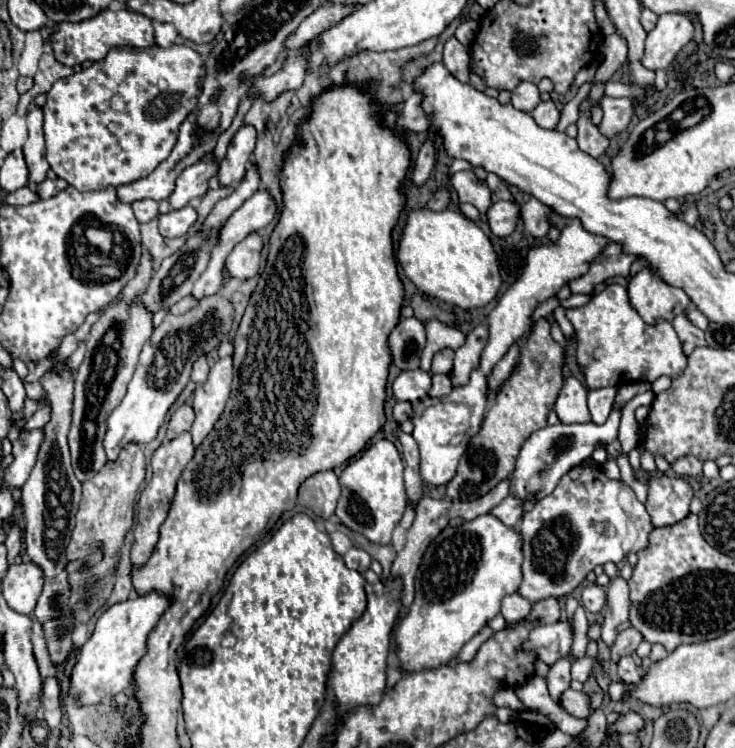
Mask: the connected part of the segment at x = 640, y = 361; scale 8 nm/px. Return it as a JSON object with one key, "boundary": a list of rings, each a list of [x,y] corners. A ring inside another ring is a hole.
{"boundary":[[[608,284],[586,306],[566,310],[566,316],[578,334],[578,364],[584,368],[590,390],[620,386],[630,380],[654,382],[658,376],[670,376],[674,380],[682,376],[688,364],[672,324],[644,324],[622,284]]]}

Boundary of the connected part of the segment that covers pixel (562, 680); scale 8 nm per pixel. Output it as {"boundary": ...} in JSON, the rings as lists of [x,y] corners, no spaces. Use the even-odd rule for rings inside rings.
{"boundary":[[[564,658],[564,660],[556,662],[556,666],[552,666],[548,676],[546,676],[548,678],[548,690],[550,690],[550,696],[554,702],[560,702],[562,692],[570,688],[570,680],[572,680],[570,678],[570,666],[572,666],[572,662]]]}

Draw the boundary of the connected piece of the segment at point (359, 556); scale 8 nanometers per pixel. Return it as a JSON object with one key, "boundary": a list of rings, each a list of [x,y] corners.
{"boundary":[[[352,548],[350,552],[344,554],[344,562],[348,568],[352,570],[358,570],[360,574],[364,574],[368,568],[370,568],[370,562],[372,558],[362,550],[362,548]]]}

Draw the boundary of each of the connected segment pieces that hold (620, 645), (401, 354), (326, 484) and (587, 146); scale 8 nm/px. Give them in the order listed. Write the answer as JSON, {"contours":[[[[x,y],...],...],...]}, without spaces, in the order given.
{"contours":[[[[626,628],[618,634],[614,646],[612,646],[612,660],[616,662],[616,658],[624,656],[624,654],[634,654],[634,650],[638,648],[638,644],[642,642],[642,634],[636,628]]],[[[418,318],[400,320],[388,338],[388,344],[390,344],[392,354],[394,354],[392,362],[400,370],[418,368],[424,342],[426,342],[426,330]]],[[[328,470],[328,472],[318,472],[312,478],[304,480],[298,492],[298,504],[304,508],[310,508],[316,516],[328,520],[338,504],[340,498],[340,484],[338,476]]],[[[584,100],[582,104],[580,104],[580,118],[578,118],[578,148],[584,152],[584,154],[588,154],[588,156],[592,156],[592,158],[598,158],[600,154],[604,154],[604,150],[608,148],[608,144],[610,144],[610,140],[608,138],[604,138],[600,132],[598,132],[598,128],[590,122],[590,116],[588,116],[588,108],[592,106],[594,102],[588,102],[588,100]]]]}

